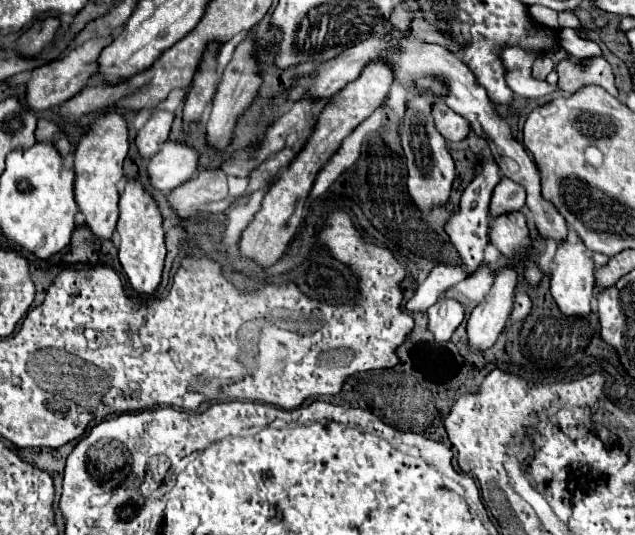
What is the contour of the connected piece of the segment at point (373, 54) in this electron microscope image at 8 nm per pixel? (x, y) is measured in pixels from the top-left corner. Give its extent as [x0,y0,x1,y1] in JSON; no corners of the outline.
[299,35,567,245]

